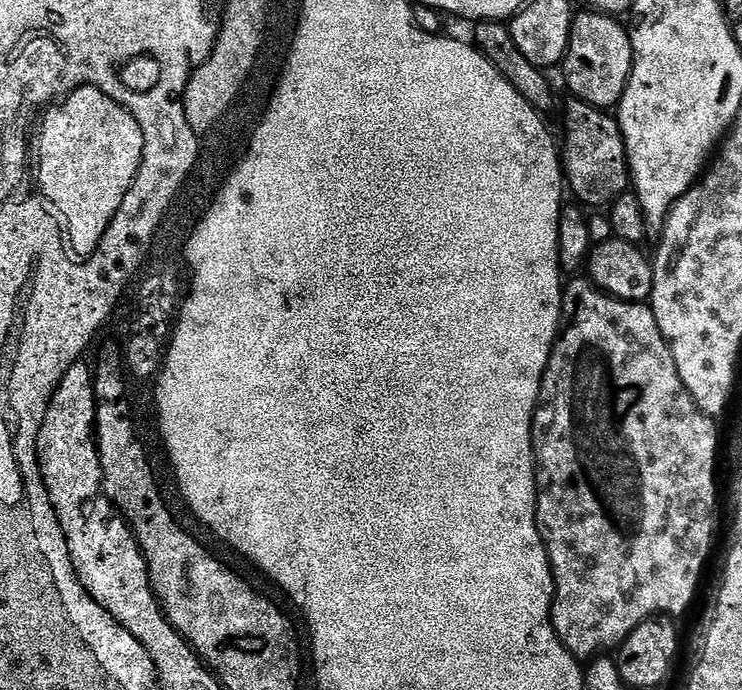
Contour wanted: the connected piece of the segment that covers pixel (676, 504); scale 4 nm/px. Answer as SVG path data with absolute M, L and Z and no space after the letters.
M587 278L567 281L564 304L560 307L560 331L552 344L552 353L540 383L540 399L532 417L532 442L536 453L536 519L542 525L542 535L556 579L556 599L552 602L552 625L560 641L577 661L588 662L603 657L634 634L642 621L657 614L669 618L680 615L692 604L708 555L712 552L712 539L716 536L716 455L720 452L720 436L716 433L717 421L708 416L694 402L690 390L678 374L674 354L668 340L658 326L658 318L647 303L633 300L616 300L603 292Z

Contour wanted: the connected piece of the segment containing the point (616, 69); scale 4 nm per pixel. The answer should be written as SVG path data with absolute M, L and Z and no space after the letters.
M591 10L581 11L572 22L568 52L562 61L564 80L577 101L593 108L615 109L628 88L632 73L632 37L629 29L620 23L615 16Z

